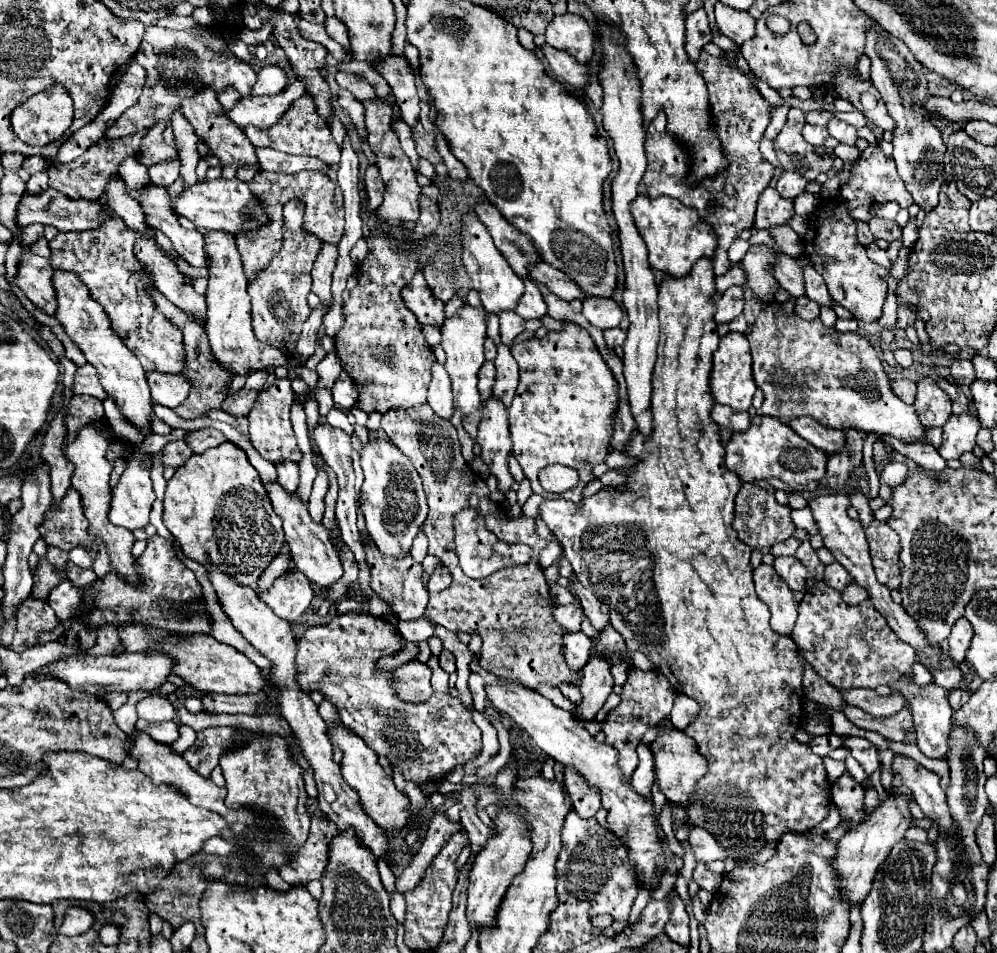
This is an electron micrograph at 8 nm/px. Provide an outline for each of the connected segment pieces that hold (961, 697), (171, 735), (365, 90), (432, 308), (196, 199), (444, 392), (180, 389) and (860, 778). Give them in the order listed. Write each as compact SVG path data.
M952 690L948 694L948 698L950 698L950 706L956 710L956 708L962 708L966 704L966 700L970 698L970 694L964 692L964 690Z
M138 720L136 728L144 734L148 734L152 740L160 744L172 744L178 738L178 726L176 722L164 722L164 724L146 724L144 720Z
M338 72L336 74L336 82L340 88L346 88L350 90L360 102L368 100L368 98L376 98L376 92L374 88L366 82L366 78L362 76L356 76L356 74L348 74L348 72Z
M416 272L410 286L402 290L402 298L406 306L416 314L422 326L442 326L444 324L446 320L444 302L432 294L422 272Z
M212 180L212 182L202 182L202 184L194 184L192 188L184 190L176 200L176 214L186 216L190 222L194 222L196 226L202 226L206 230L220 230L220 232L228 232L232 236L236 236L238 232L246 232L246 230L256 230L262 228L264 224L270 222L268 212L264 210L264 206L256 200L256 196L252 196L248 184L240 182L240 180Z
M438 362L432 364L432 382L430 382L430 388L428 388L428 406L442 420L450 420L452 414L454 414L450 380L448 380L444 366L438 364Z
M162 374L162 382L148 382L150 392L156 404L162 404L166 408L176 408L188 398L188 380L182 380L180 374Z
M850 754L845 759L845 766L849 774L860 784L868 778L864 769Z

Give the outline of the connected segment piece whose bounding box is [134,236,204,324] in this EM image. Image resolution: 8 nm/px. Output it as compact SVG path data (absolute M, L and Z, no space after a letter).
M142 236L134 248L136 248L136 258L150 270L156 288L172 304L176 304L190 316L196 316L196 320L204 324L204 296L196 294L192 286L184 286L182 282L184 278L178 266L160 248L156 248L156 242Z

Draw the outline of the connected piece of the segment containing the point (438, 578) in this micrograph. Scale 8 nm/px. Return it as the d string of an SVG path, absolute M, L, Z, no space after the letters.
M442 564L436 566L436 570L430 574L430 580L428 580L428 590L430 592L440 592L444 588L448 588L452 582L452 574L448 572L448 568L444 568Z

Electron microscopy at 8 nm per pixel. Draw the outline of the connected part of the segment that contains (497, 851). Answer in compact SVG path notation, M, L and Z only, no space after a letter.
M500 806L500 814L494 820L494 824L500 832L484 846L484 850L476 858L474 868L470 872L470 884L468 884L466 918L468 918L468 924L478 932L480 932L480 928L488 928L496 922L500 900L504 898L504 892L512 884L514 876L524 870L524 864L532 850L532 842L526 836L526 832L528 832L526 822L514 814L508 814L508 810L504 806Z

